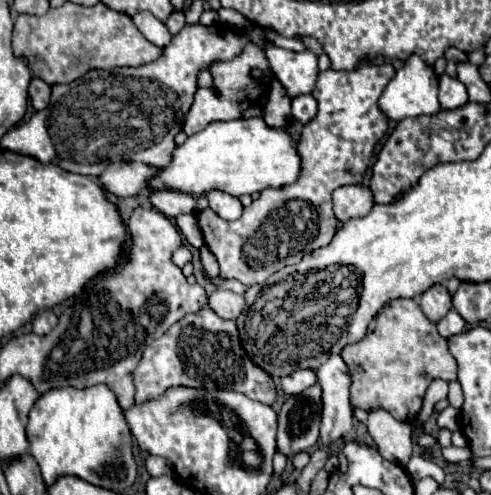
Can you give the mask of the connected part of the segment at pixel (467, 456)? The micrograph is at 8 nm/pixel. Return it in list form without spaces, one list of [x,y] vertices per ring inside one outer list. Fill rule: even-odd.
[[[455,446],[441,448],[441,454],[449,463],[460,463],[462,461],[470,460],[473,456],[473,453],[469,448],[455,448]]]

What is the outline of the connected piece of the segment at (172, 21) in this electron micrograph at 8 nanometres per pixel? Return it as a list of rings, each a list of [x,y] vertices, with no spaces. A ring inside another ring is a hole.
[[[181,10],[173,12],[173,14],[165,20],[165,26],[167,26],[167,30],[169,30],[171,34],[177,34],[177,32],[185,26],[185,14],[183,14]]]

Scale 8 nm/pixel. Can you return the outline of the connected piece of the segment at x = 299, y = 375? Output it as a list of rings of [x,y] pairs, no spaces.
[[[295,370],[281,380],[281,388],[283,388],[283,392],[295,396],[295,394],[303,392],[305,388],[313,386],[315,382],[317,382],[315,370]]]

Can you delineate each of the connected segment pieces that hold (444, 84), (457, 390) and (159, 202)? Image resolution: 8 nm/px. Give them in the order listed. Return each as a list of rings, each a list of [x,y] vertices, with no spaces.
[[[443,72],[441,78],[439,78],[439,104],[441,104],[441,110],[459,108],[467,100],[469,100],[469,96],[467,96],[465,84],[459,78],[449,76],[449,74]]]
[[[457,380],[449,382],[448,401],[456,409],[461,409],[463,405],[463,392]]]
[[[151,190],[147,194],[147,200],[167,218],[175,218],[177,214],[197,210],[195,198],[177,190]]]

